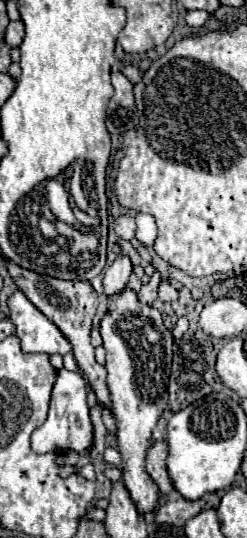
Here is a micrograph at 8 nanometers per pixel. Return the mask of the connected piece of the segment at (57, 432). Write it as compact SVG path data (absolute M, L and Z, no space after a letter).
M62 368L58 372L58 380L52 390L48 418L42 426L38 426L32 432L32 438L30 438L32 450L36 450L36 452L50 452L50 450L70 452L70 450L74 450L78 454L86 454L92 446L92 422L90 422L88 412L90 410L86 404L86 380L82 378L80 372L68 372Z

